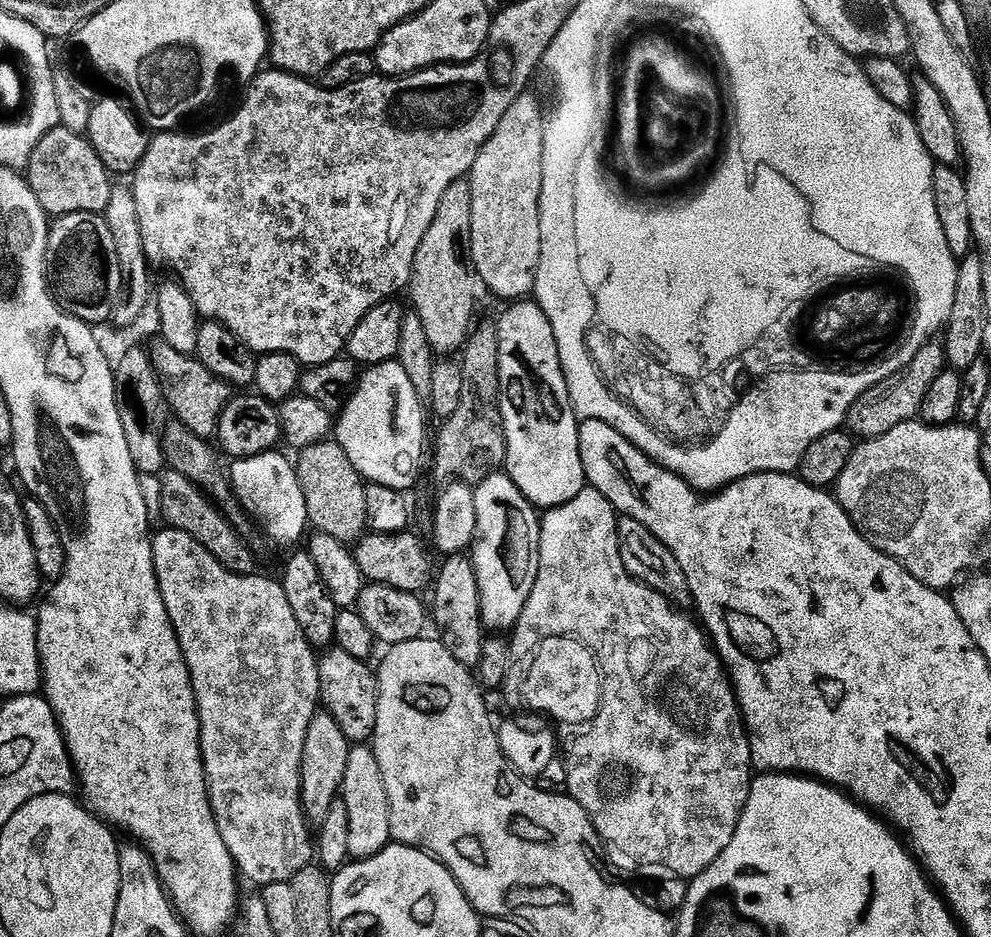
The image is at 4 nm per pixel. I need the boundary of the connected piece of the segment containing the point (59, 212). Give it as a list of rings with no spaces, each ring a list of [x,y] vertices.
[[[59,126],[50,130],[34,146],[30,154],[26,172],[28,172],[27,191],[38,198],[42,210],[55,218],[79,212],[102,214],[110,206],[110,194],[114,187],[113,177],[108,167],[98,158],[87,135],[66,130]]]

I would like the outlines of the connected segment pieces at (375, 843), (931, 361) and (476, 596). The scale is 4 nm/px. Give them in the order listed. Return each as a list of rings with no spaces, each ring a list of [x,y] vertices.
[[[356,746],[349,751],[342,799],[346,802],[346,810],[350,814],[349,857],[357,861],[377,856],[383,848],[388,847],[392,840],[392,831],[388,796],[384,792],[384,779],[380,773],[376,753],[371,747]]]
[[[940,342],[927,345],[926,350],[921,352],[916,360],[910,362],[908,368],[900,375],[878,382],[856,399],[854,406],[850,406],[848,411],[847,431],[853,437],[870,440],[889,433],[902,423],[915,421],[922,410],[922,402],[926,402],[930,386],[934,386],[934,378],[938,378],[938,374],[944,371],[946,371],[945,345]]]
[[[468,554],[444,556],[442,562],[444,565],[441,568],[439,565],[434,576],[430,612],[434,617],[434,624],[440,627],[438,633],[440,643],[446,646],[446,650],[450,650],[450,654],[454,654],[454,658],[458,658],[458,662],[462,662],[462,666],[472,670],[479,665],[484,656],[486,639],[484,617],[480,615],[480,591],[476,565],[472,563],[472,557]]]

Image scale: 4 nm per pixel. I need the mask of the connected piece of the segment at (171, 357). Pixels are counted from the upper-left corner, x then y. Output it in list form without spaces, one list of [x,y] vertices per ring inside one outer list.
[[[163,338],[153,339],[148,353],[175,419],[200,439],[213,437],[220,422],[221,412],[231,400],[231,385],[224,380],[218,380],[195,357],[178,352]]]

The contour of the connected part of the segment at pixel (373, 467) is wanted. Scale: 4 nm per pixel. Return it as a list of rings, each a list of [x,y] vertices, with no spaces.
[[[400,363],[373,364],[368,372],[359,377],[355,388],[348,398],[344,411],[339,413],[334,424],[335,439],[346,450],[346,458],[364,477],[365,481],[408,490],[408,487],[420,476],[420,463],[424,460],[424,439],[428,436],[428,428],[424,425],[426,408],[421,404],[414,385],[410,382]]]

